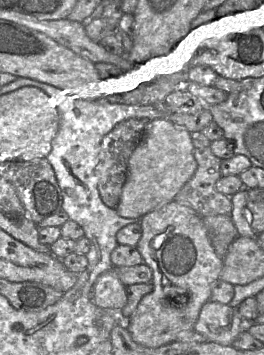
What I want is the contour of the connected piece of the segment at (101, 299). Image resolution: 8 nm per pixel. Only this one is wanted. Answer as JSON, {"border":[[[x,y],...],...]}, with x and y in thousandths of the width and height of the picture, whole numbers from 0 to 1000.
{"border":[[[428,758],[371,777],[348,814],[348,848],[364,862],[394,873],[458,876],[477,845],[477,806]]]}

